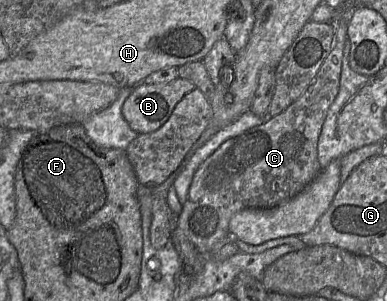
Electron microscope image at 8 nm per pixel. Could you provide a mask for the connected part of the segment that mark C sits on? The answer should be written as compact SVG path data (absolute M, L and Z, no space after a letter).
M335 18L334 46L314 81L305 93L282 113L272 116L263 124L252 127L226 140L195 171L182 211L174 219L175 231L181 231L205 255L229 234L232 216L244 209L273 208L285 203L305 189L323 169L318 160L318 140L328 110L340 89L343 50L347 41L347 18Z

